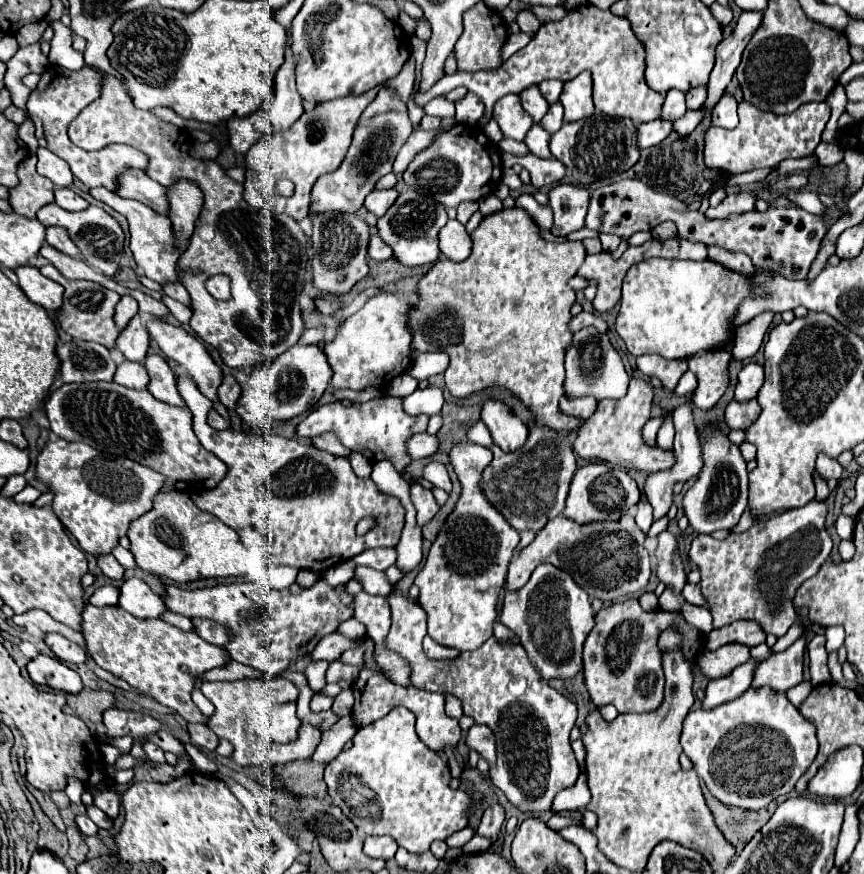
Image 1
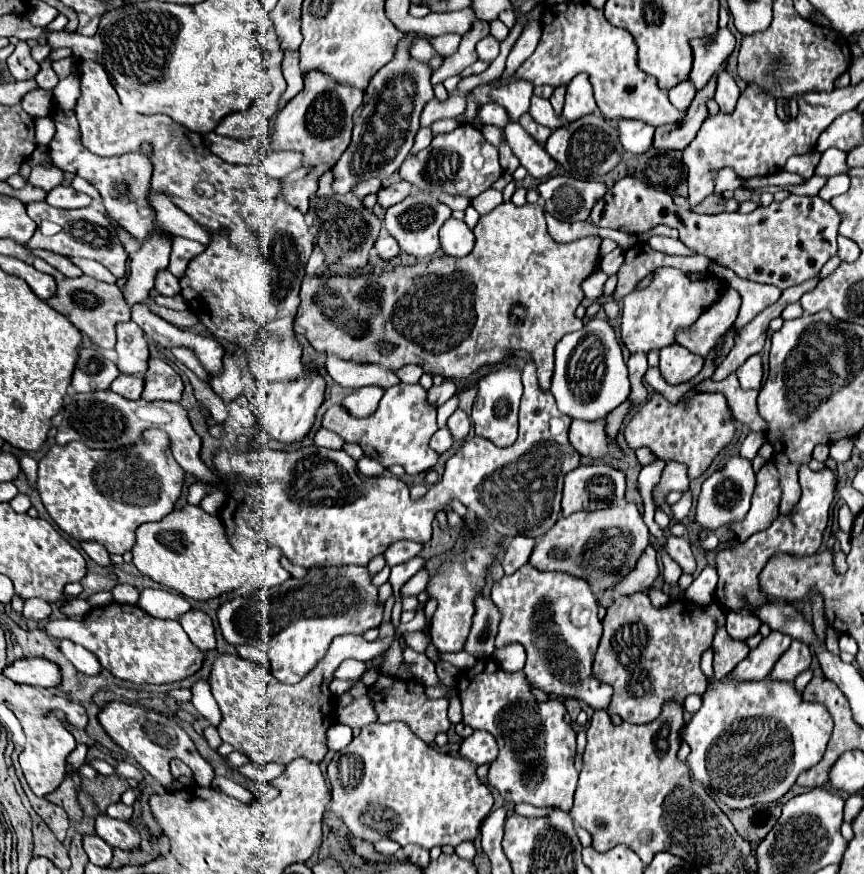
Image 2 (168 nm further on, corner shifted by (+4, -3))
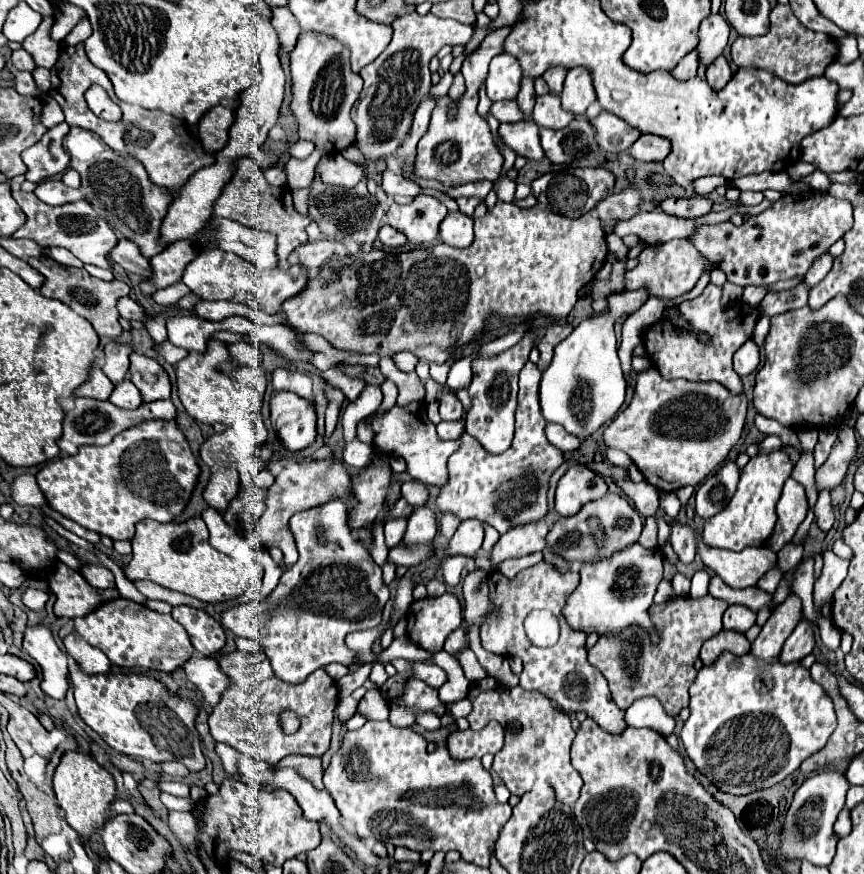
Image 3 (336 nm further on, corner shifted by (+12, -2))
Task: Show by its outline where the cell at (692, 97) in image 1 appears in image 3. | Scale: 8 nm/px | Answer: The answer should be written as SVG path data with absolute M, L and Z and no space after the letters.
M720 13L708 15L702 21L700 31L698 31L700 45L696 49L700 49L700 63L710 65L712 59L722 55L728 43L728 35L730 35L730 23L726 21L726 17Z

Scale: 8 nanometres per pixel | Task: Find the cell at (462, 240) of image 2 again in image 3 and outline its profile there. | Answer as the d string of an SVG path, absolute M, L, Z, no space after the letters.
M452 211L444 217L444 221L440 223L440 239L446 245L452 247L468 247L474 241L474 229L472 229L474 221L472 217L464 215L462 211Z

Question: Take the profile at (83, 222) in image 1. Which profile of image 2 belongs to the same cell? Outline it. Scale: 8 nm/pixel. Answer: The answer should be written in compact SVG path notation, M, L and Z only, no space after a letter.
M32 202L26 206L28 208L28 216L36 222L42 224L42 220L50 220L62 226L62 230L54 236L44 236L40 230L36 230L36 234L30 238L28 248L44 248L56 254L64 254L64 256L82 256L88 260L96 260L102 266L106 266L116 278L122 278L126 274L126 260L128 254L116 234L116 228L112 226L112 222L106 218L106 214L100 208L88 206L88 208L78 208L78 210L60 210L60 208L52 208L46 202Z

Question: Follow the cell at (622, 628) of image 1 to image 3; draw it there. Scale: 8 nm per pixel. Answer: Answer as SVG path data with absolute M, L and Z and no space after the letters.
M712 595L700 599L672 597L670 601L650 609L650 617L656 629L660 629L658 645L652 645L644 631L632 627L620 633L618 639L600 637L588 651L588 661L606 677L612 699L620 709L628 709L640 697L654 695L664 705L666 713L676 717L684 707L688 707L688 687L696 679L694 661L698 659L700 647L706 639L722 631L722 615L726 607L726 601Z

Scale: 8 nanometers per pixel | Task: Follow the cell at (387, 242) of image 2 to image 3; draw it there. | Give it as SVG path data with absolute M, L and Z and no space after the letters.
M386 223L386 225L382 225L378 239L380 239L386 247L400 247L400 245L404 245L404 243L406 243L406 235L404 235L402 231L394 229L394 227L392 227L392 225L388 225L388 223Z

